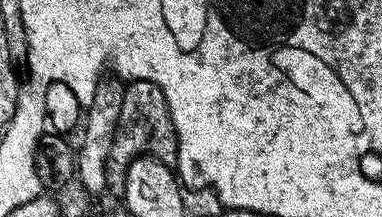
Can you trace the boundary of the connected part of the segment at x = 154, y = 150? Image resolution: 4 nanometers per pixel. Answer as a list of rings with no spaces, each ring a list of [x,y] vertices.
[[[132,80],[127,83],[124,91],[122,116],[118,116],[118,128],[114,132],[114,144],[110,148],[110,156],[106,164],[107,189],[113,190],[116,196],[123,195],[128,165],[135,158],[145,156],[175,167],[178,160],[178,136],[162,88],[158,88],[158,84],[153,82]]]

